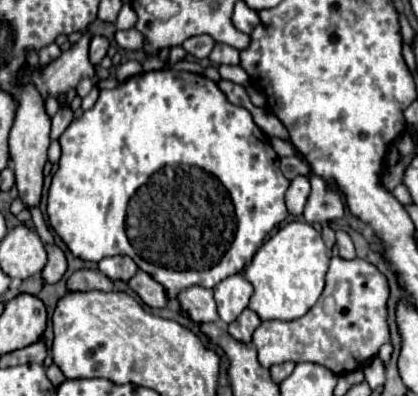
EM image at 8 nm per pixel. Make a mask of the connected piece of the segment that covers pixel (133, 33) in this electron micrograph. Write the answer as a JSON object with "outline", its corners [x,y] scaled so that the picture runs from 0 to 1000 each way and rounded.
{"outline":[[[287,76],[278,81],[278,106],[297,121],[297,126],[340,126],[344,116],[344,91],[330,76]]]}

